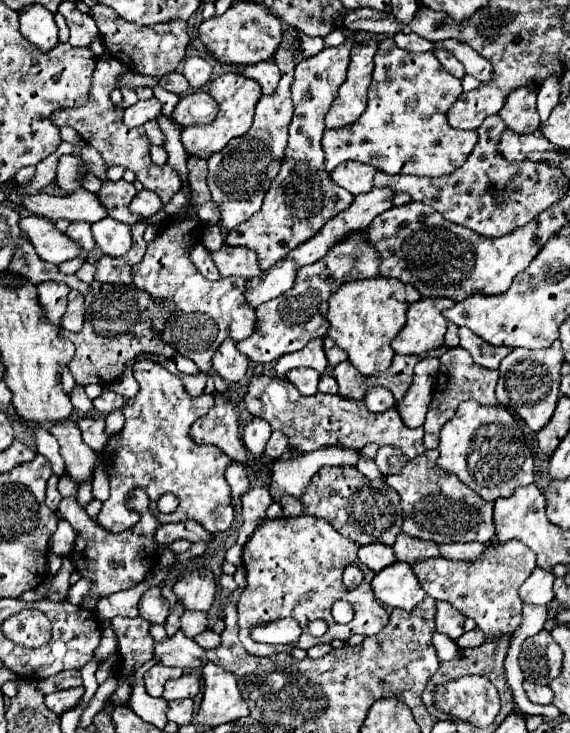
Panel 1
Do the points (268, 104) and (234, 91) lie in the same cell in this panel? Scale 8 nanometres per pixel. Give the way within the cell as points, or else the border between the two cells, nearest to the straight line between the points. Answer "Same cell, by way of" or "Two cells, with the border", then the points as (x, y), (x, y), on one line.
Two cells, with the border (207, 160), (215, 153), (220, 152), (224, 146), (229, 145), (234, 138), (242, 137), (250, 130), (253, 124), (256, 104), (263, 94)

